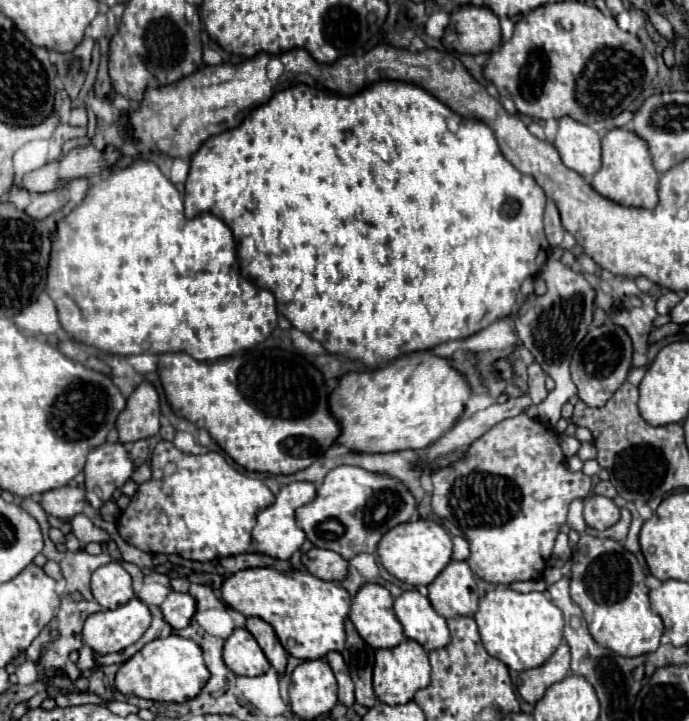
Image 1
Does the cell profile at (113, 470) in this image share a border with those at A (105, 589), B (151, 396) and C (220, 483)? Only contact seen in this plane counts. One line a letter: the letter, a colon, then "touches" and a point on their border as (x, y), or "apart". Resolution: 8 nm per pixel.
A: apart
B: touches (121, 441)
C: touches (151, 473)

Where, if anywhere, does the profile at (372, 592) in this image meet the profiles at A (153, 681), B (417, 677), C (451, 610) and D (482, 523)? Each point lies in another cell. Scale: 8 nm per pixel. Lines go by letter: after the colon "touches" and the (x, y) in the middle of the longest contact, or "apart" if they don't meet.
A: apart
B: touches (391, 647)
C: apart
D: apart

